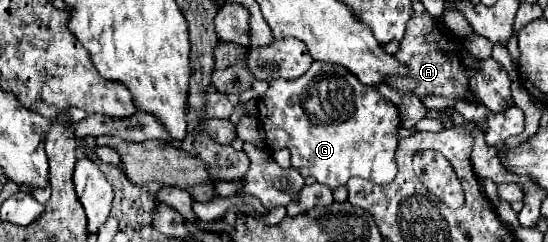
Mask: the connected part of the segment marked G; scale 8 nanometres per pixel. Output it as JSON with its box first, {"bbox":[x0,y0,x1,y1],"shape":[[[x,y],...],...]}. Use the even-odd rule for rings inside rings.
{"bbox":[258,61,400,189],"shape":[[[314,61],[308,73],[300,79],[286,81],[276,79],[270,83],[266,95],[258,103],[260,109],[260,125],[266,133],[266,145],[270,151],[288,149],[292,153],[292,167],[300,171],[302,177],[312,175],[318,183],[336,189],[346,185],[350,177],[362,177],[376,185],[386,185],[396,177],[396,161],[394,151],[398,143],[398,127],[400,115],[396,121],[396,107],[390,99],[376,93],[372,87],[364,87],[346,67]]]}

